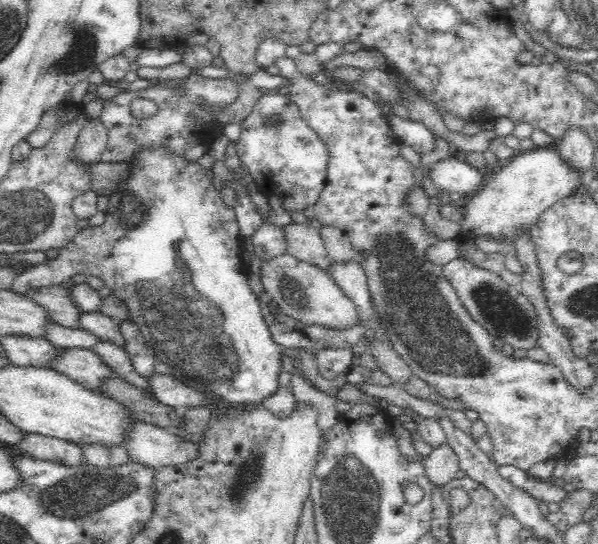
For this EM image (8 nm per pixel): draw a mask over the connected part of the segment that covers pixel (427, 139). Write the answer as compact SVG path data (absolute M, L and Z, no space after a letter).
M393 114L387 115L387 118L389 124L393 127L393 132L402 140L402 143L410 145L417 153L427 154L434 149L435 138L431 131L421 123L406 120Z

